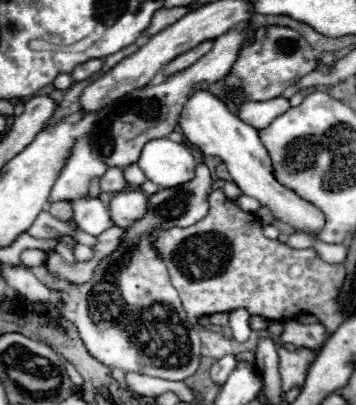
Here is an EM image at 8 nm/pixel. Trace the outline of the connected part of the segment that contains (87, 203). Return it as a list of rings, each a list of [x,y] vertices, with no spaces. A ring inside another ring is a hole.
[[[84,196],[80,200],[74,200],[72,208],[74,208],[76,226],[92,236],[100,236],[104,230],[112,226],[108,208],[100,202],[100,198]]]

